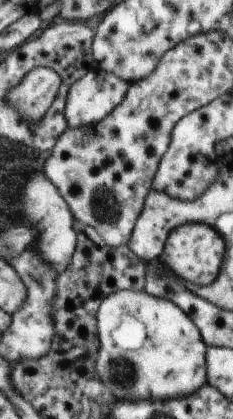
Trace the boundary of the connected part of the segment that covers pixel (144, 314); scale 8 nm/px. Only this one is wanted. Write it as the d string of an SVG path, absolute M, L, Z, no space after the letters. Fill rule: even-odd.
M131 289L119 290L108 295L103 302L100 303L99 313L97 313L97 323L101 323L100 337L100 357L97 358L97 377L103 383L108 401L135 401L135 399L185 399L189 395L193 395L195 391L199 391L205 383L207 383L206 368L206 351L208 345L203 341L203 335L196 322L184 311L183 308L177 307L172 300L161 299L155 295L149 295L147 291L133 291Z

